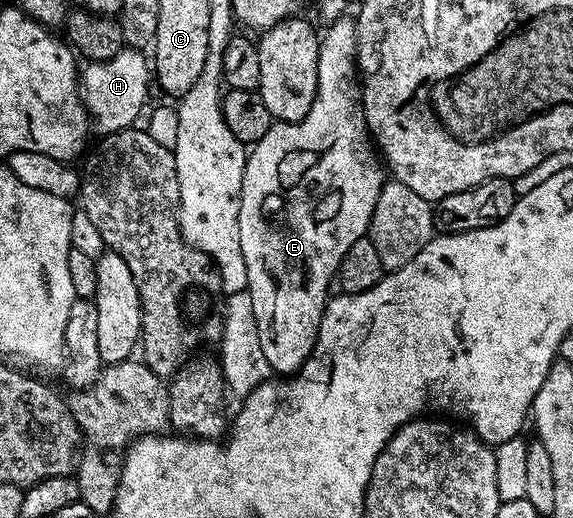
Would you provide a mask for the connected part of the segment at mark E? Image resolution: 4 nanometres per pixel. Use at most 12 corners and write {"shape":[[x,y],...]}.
{"shape":[[356,22],[250,146],[239,234],[272,374],[311,357],[385,169]]}

